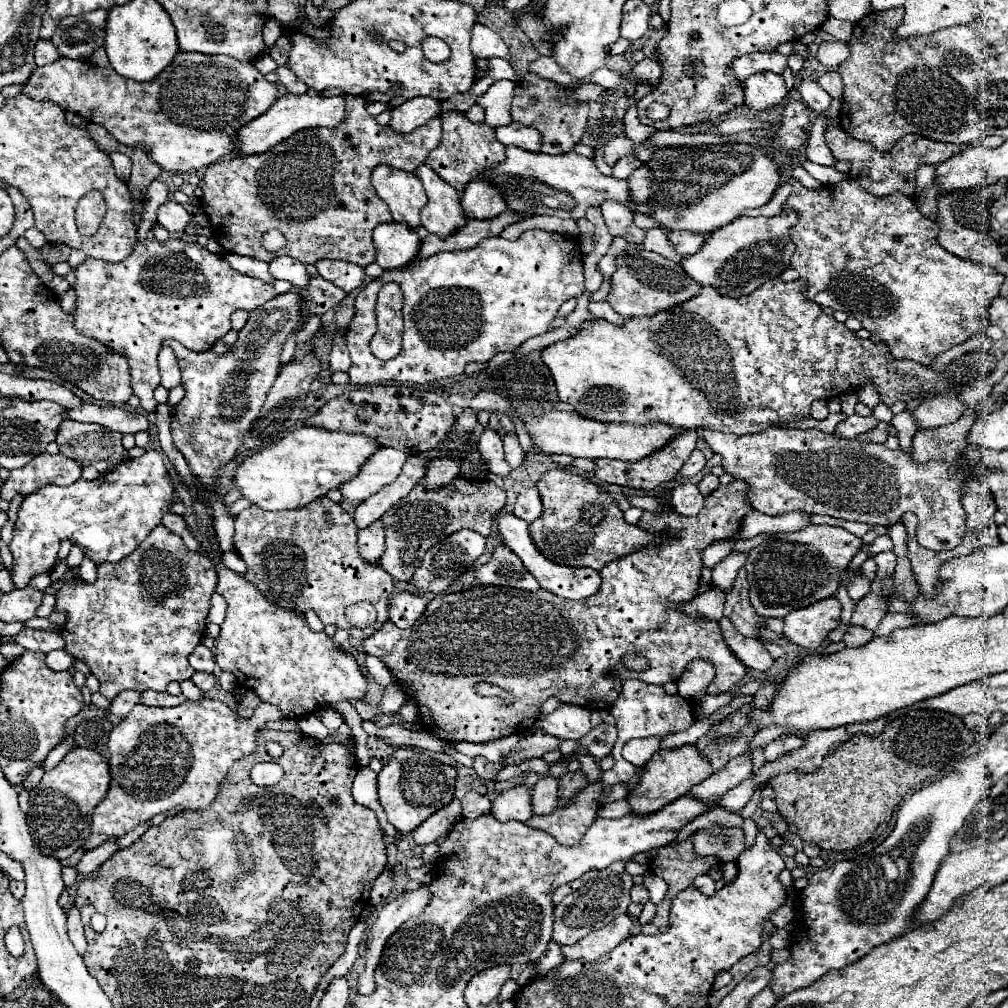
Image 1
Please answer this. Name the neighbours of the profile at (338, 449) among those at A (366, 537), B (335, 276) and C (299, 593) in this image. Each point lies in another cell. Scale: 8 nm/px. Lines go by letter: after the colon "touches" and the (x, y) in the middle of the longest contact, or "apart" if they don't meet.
A: apart
B: apart
C: touches (287, 509)

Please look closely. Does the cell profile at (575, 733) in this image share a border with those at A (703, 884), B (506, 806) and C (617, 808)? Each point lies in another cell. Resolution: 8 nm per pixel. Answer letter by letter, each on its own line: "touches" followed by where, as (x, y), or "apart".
A: apart
B: apart
C: apart

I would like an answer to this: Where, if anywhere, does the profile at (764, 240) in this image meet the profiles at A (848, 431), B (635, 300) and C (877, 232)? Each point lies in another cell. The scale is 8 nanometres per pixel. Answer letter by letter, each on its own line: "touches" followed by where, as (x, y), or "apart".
A: apart
B: touches (689, 275)
C: touches (790, 234)

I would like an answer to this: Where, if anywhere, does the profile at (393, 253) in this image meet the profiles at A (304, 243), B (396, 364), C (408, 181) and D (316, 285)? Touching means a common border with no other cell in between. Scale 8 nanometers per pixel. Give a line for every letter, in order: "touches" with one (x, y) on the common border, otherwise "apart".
A: touches (372, 238)
B: touches (401, 268)
C: touches (404, 223)
D: apart

